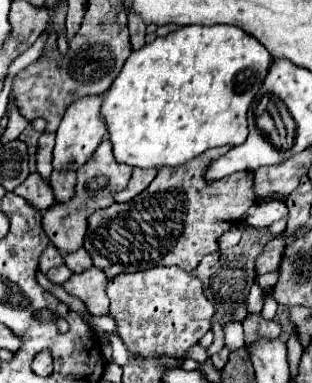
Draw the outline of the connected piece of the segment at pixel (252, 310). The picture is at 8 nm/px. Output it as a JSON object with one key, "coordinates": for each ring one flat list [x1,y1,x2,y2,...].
{"coordinates":[[254,282,252,290,250,290,250,296,248,296,248,316,250,314,258,314,262,310,262,304,264,304,264,292,260,290,260,286]]}

